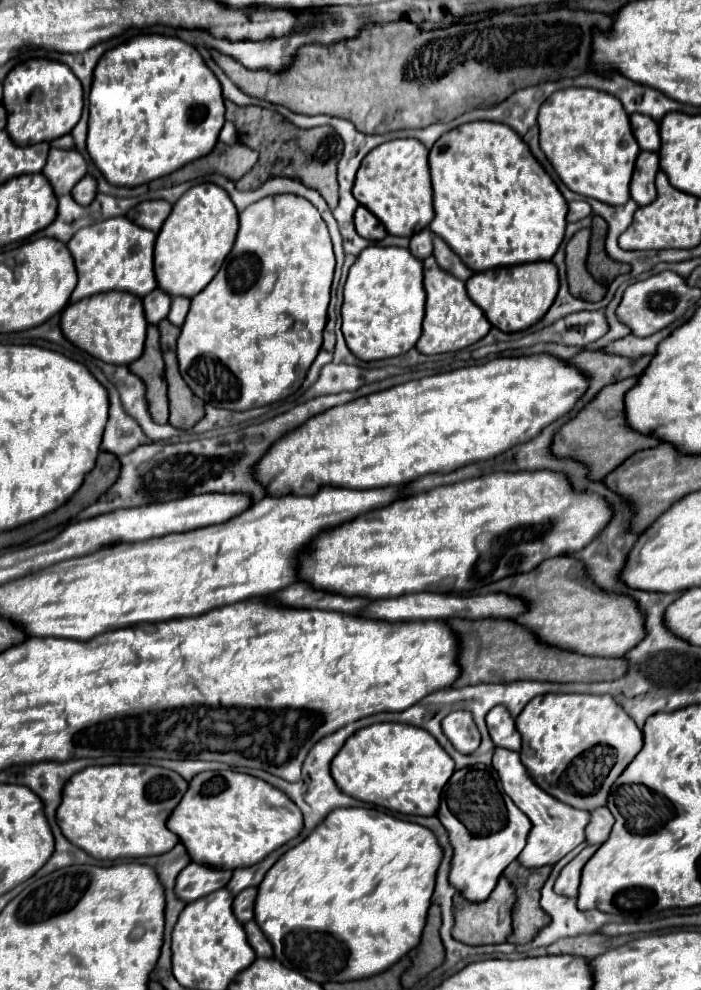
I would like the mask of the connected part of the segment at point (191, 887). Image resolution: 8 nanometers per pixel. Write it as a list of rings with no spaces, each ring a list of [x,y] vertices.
[[[190,862],[176,878],[176,896],[184,902],[194,902],[218,888],[224,888],[232,872],[224,868],[212,868],[198,862]]]

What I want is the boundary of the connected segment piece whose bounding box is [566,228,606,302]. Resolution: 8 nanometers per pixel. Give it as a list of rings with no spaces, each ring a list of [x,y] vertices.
[[[582,228],[566,244],[566,278],[572,296],[588,302],[598,302],[604,298],[606,288],[600,286],[586,270],[588,242],[590,242],[590,230]]]

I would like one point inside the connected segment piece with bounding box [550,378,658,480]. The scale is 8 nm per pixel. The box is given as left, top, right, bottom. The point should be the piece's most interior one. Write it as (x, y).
(599, 437)

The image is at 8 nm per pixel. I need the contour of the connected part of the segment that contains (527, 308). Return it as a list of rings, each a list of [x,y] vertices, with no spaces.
[[[552,262],[518,264],[516,268],[494,268],[476,272],[466,280],[470,300],[482,308],[492,326],[502,332],[520,332],[536,324],[552,306],[558,292],[558,270]]]

